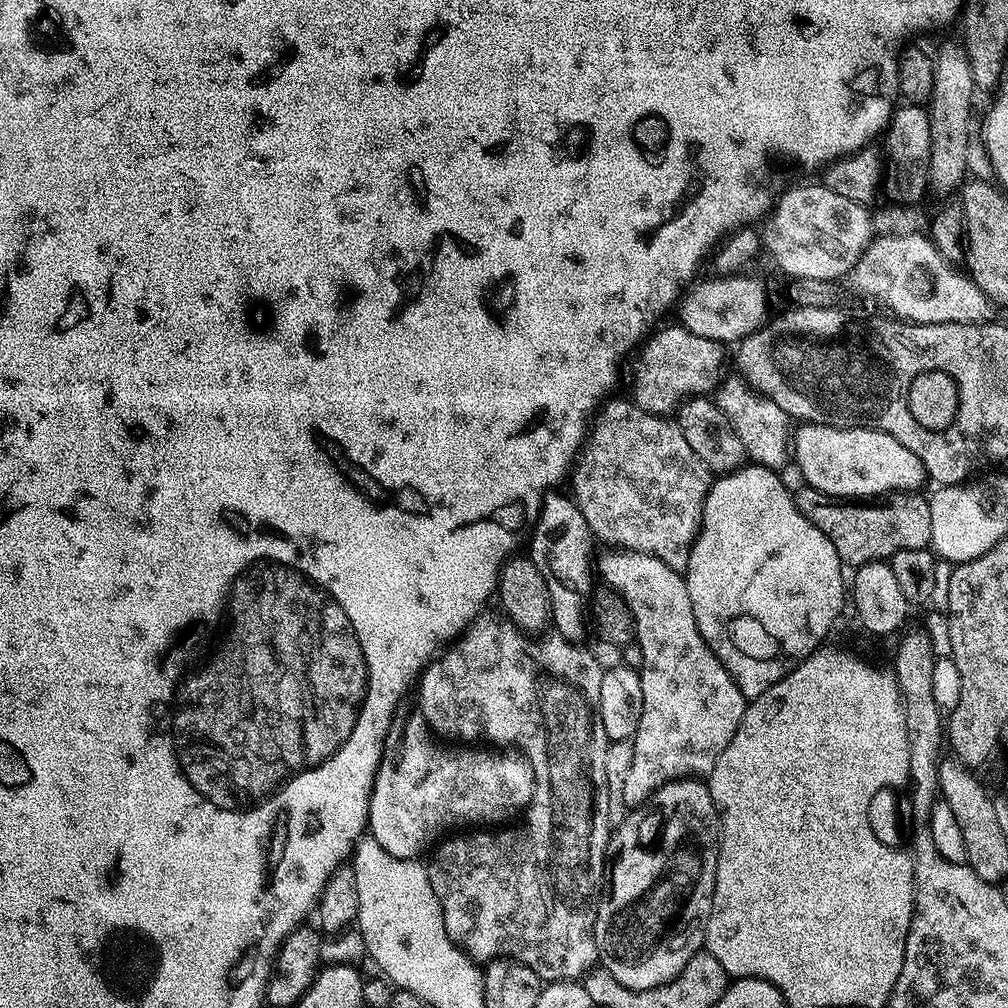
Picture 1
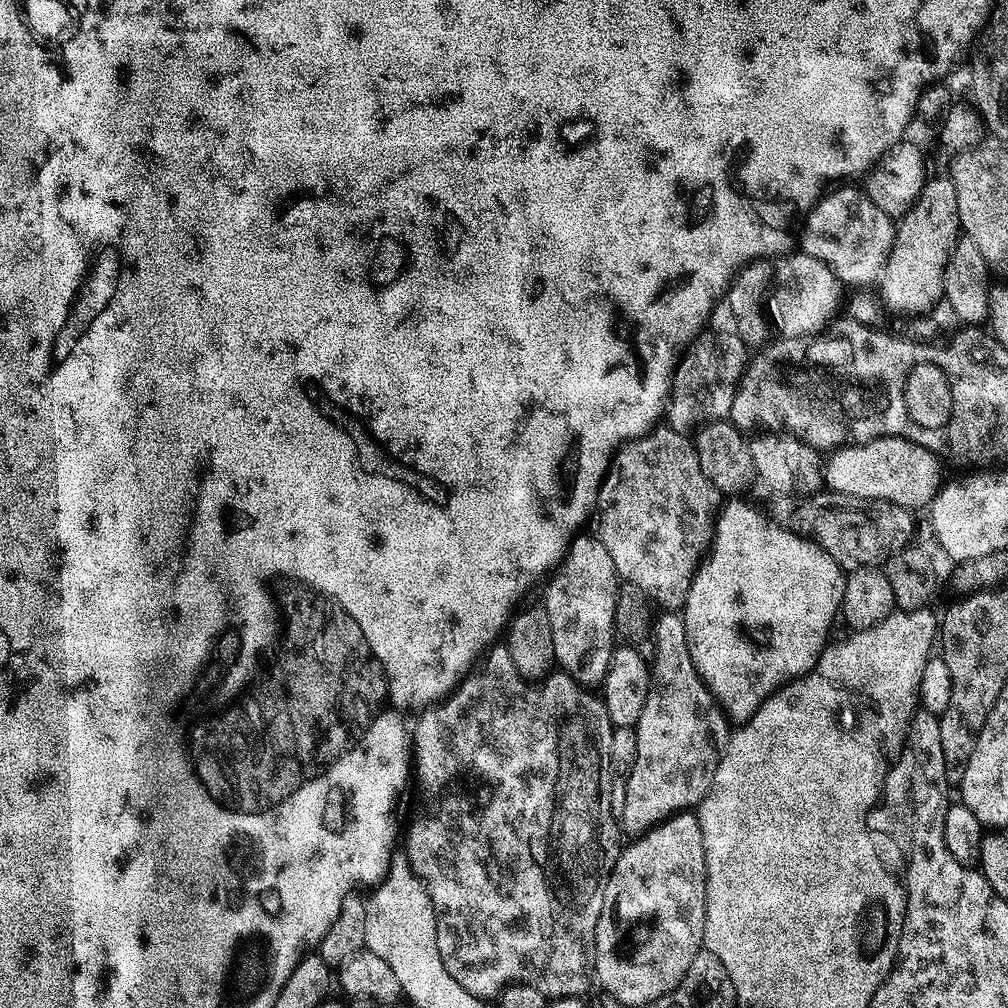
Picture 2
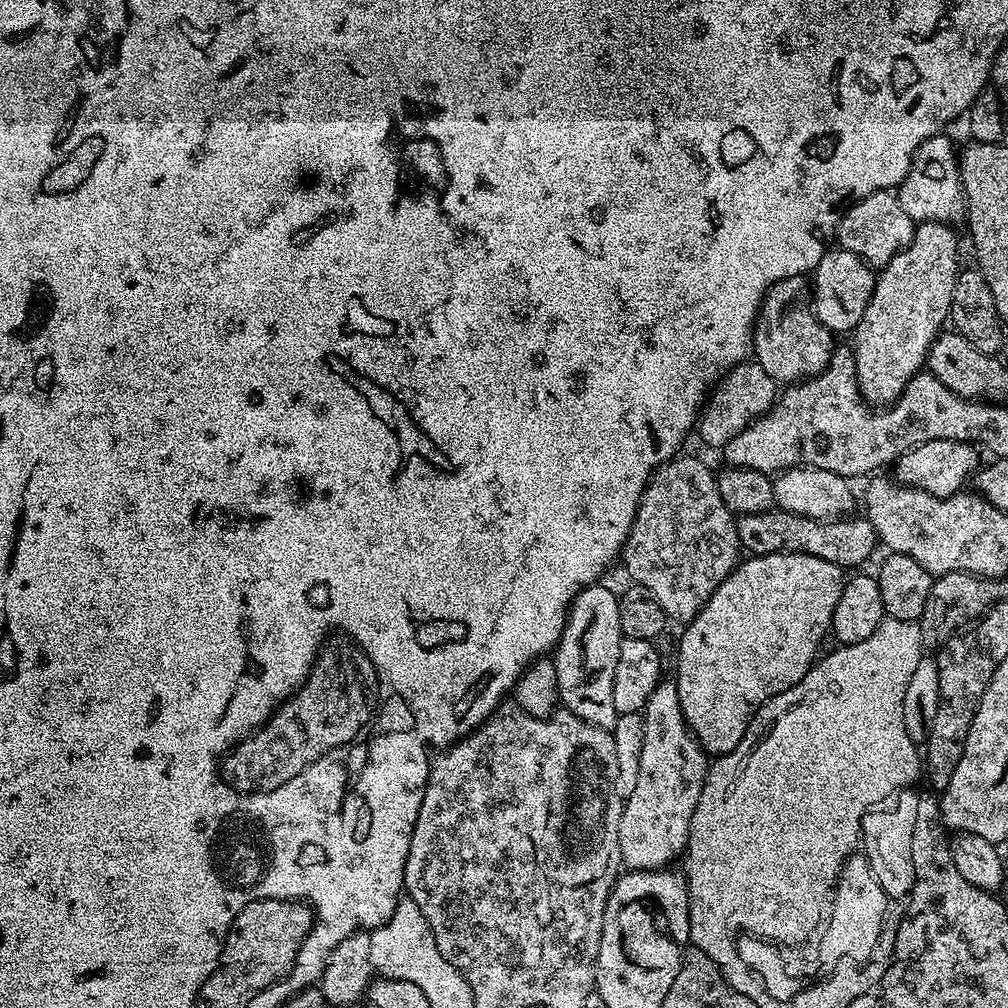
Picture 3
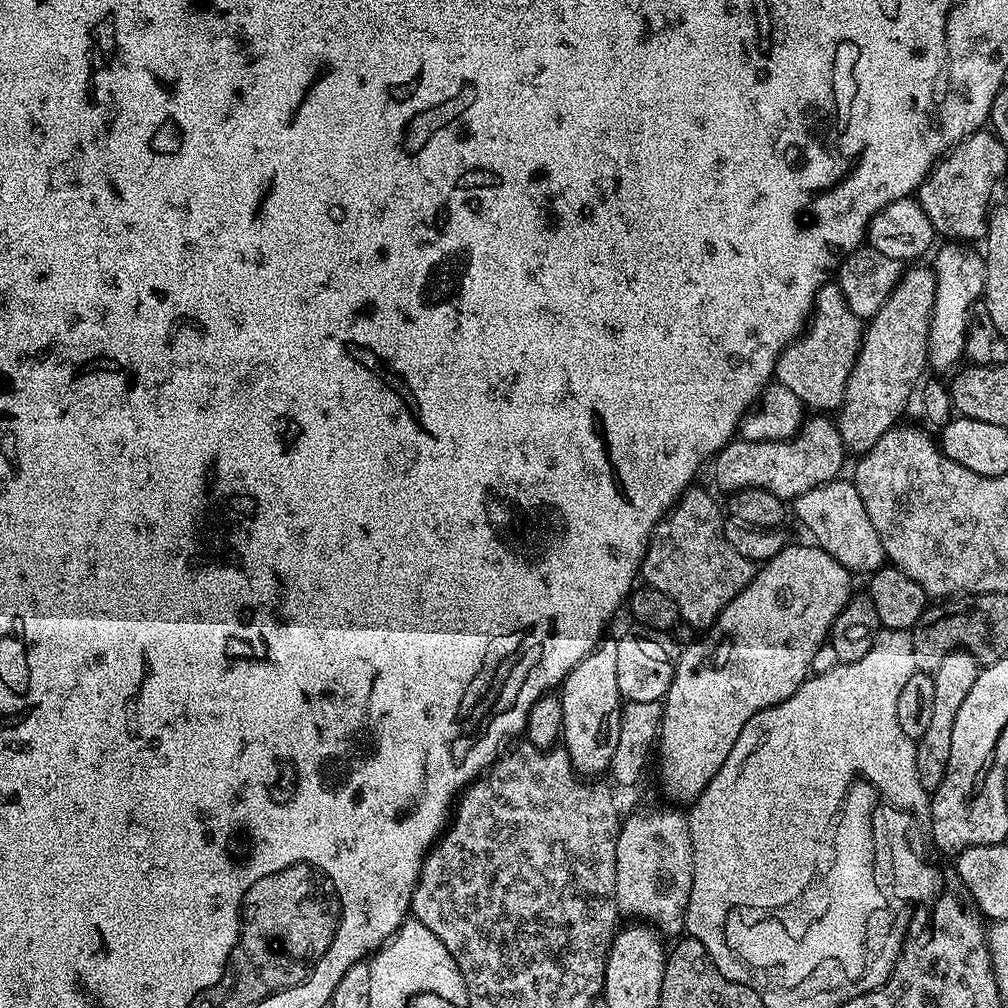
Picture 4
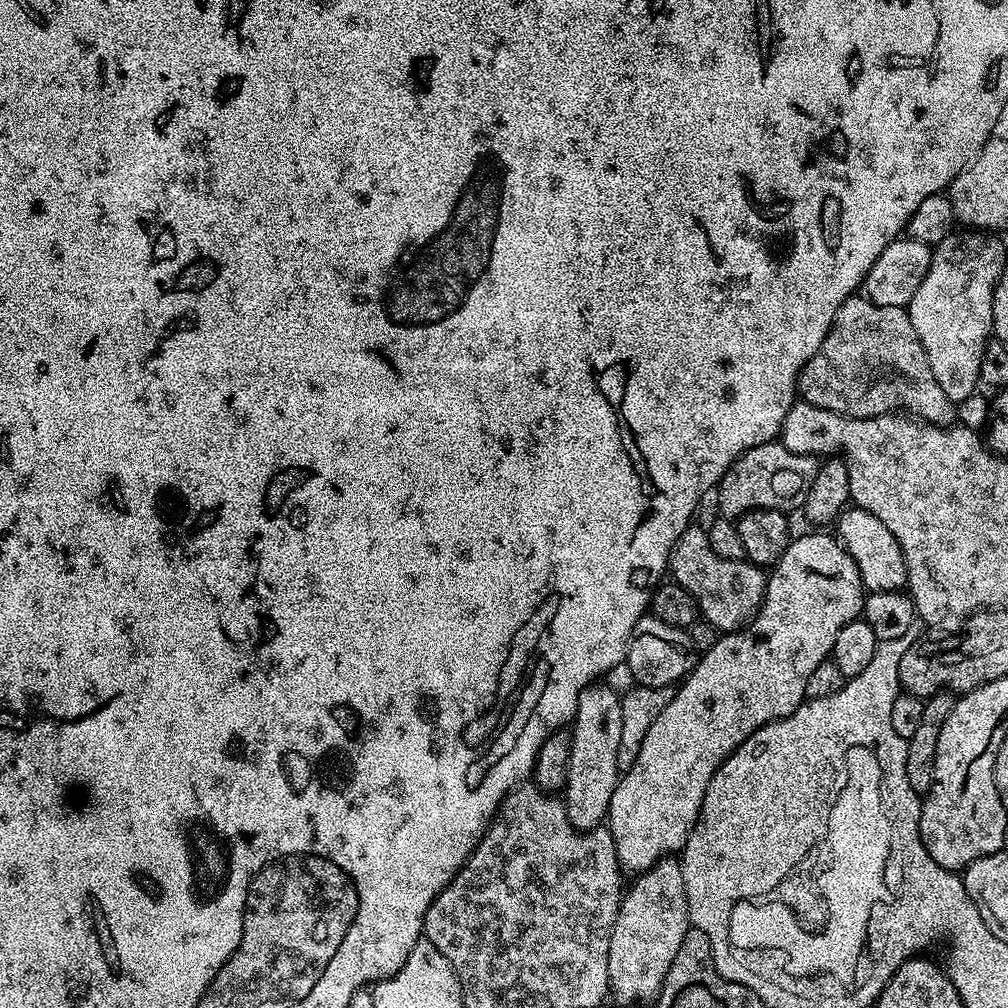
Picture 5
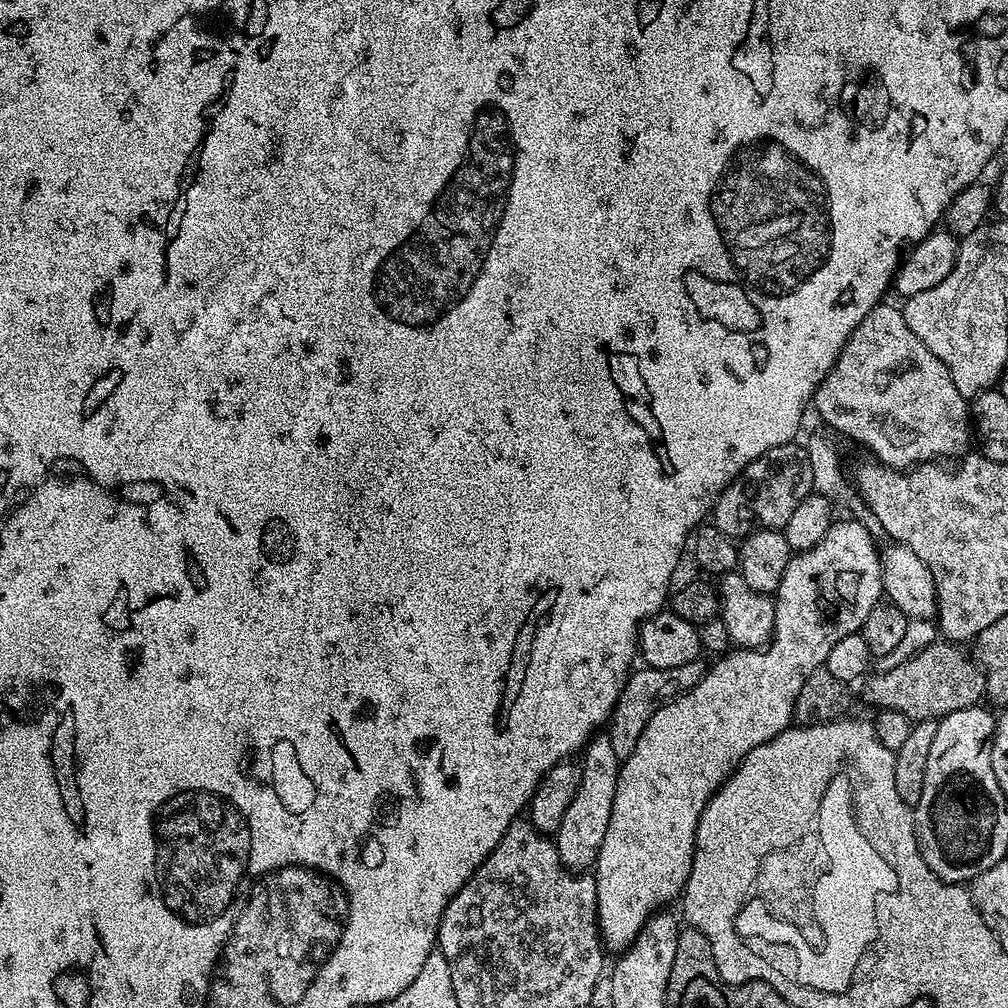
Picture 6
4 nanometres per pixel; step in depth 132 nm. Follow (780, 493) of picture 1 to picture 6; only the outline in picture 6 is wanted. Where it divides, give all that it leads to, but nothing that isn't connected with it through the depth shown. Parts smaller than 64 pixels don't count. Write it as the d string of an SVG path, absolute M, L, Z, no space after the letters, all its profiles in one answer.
M849 518L849 520L837 519L832 523L830 530L822 538L822 542L818 542L818 546L814 546L805 552L795 553L792 561L786 566L786 574L782 574L782 582L774 596L776 602L776 630L772 633L767 647L763 650L737 647L735 650L721 655L715 661L717 664L713 668L711 665L705 671L703 678L689 692L681 692L679 696L661 703L653 712L650 722L646 722L642 734L636 739L634 754L630 754L627 762L621 763L618 786L614 790L614 810L610 812L610 826L606 826L606 838L602 838L602 850L598 854L594 865L596 897L598 898L596 922L600 930L603 947L609 953L619 954L624 949L629 948L636 935L642 930L644 923L665 906L668 906L668 903L675 896L677 899L683 893L684 883L687 882L692 869L698 822L702 818L702 810L710 802L712 795L726 783L728 777L740 765L740 761L746 758L746 754L750 754L750 750L770 742L770 738L774 738L779 732L784 732L790 727L794 720L795 700L799 691L802 690L802 684L806 677L816 668L824 665L830 654L830 646L836 645L838 638L846 638L846 634L860 632L866 622L866 614L870 614L870 610L874 610L874 606L881 603L884 596L884 583L882 582L882 570L880 569L880 552L872 540L875 540L873 533L869 532L868 528L855 518Z

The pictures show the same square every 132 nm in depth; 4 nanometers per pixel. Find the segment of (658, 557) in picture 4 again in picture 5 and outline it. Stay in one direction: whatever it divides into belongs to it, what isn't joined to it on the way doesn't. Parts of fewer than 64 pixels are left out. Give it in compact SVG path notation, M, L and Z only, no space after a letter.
M689 526L673 546L672 556L668 559L668 572L671 579L682 590L696 599L699 615L716 628L717 633L727 634L743 628L759 610L764 602L764 591L768 576L763 567L748 563L747 560L718 558L708 541L703 527Z

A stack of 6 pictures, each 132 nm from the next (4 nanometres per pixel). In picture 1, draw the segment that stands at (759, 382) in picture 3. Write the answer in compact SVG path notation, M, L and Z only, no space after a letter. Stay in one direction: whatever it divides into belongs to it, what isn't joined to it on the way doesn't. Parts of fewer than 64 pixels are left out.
M661 327L643 345L638 354L640 361L636 364L636 381L630 393L637 408L665 418L671 417L685 400L704 398L715 393L725 375L725 345L718 340L702 338L689 328L675 327Z

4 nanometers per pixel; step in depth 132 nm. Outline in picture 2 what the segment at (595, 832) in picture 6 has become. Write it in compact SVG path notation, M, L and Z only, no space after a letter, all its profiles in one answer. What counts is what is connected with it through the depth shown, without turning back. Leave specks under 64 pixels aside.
M584 535L573 539L568 553L551 573L542 607L550 618L550 631L554 633L556 664L580 685L600 686L612 657L616 636L614 606L622 581L616 574L614 558L610 558L604 543L595 535Z

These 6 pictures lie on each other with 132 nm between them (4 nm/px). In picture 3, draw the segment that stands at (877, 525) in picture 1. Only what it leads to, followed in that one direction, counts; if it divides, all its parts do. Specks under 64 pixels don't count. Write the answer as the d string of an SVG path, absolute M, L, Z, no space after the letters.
M775 506L767 512L736 516L736 533L740 547L754 556L778 554L779 552L801 552L826 562L834 562L841 570L852 570L855 564L868 560L872 551L878 548L878 537L874 526L863 515L848 514L843 518L815 520L802 514L787 512Z

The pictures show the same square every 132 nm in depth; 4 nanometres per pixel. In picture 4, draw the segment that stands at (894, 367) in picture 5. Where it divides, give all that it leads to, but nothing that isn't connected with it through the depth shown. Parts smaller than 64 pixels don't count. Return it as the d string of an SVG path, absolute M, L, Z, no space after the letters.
M826 282L818 290L814 311L802 333L776 360L775 383L798 394L801 404L828 414L844 403L844 387L864 341L865 325L846 306L839 283Z

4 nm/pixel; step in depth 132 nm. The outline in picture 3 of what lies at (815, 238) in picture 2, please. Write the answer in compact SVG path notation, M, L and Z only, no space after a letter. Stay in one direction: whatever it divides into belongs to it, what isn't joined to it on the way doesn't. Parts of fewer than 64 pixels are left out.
M887 191L875 192L849 203L839 217L834 236L844 243L841 244L843 251L853 252L858 258L871 264L873 269L879 270L885 268L890 258L894 258L894 254L901 252L911 242L915 233L916 224L910 214L902 210L899 195Z

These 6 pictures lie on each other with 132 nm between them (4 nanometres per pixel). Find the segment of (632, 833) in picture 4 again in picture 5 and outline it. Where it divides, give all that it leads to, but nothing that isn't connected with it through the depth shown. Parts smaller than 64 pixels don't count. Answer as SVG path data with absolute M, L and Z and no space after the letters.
M665 858L639 873L632 885L620 897L620 913L616 915L614 930L610 930L610 954L608 955L608 986L611 999L620 1004L651 1005L659 996L666 974L670 970L670 962L674 962L678 954L678 946L682 946L682 938L686 938L690 927L688 903L686 902L686 886L682 882L682 870L679 859Z

